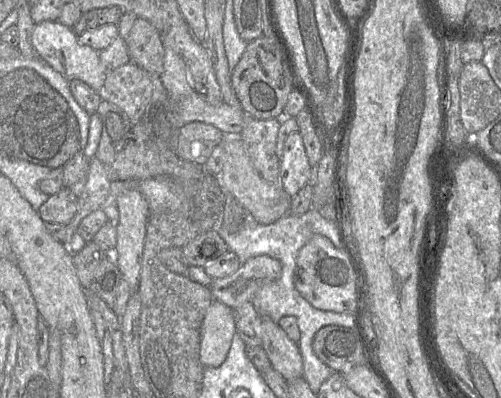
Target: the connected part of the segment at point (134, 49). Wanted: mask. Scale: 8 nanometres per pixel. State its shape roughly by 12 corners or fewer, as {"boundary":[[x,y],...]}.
{"boundary":[[137,18],[124,41],[131,62],[162,73],[164,47],[150,22]]}

